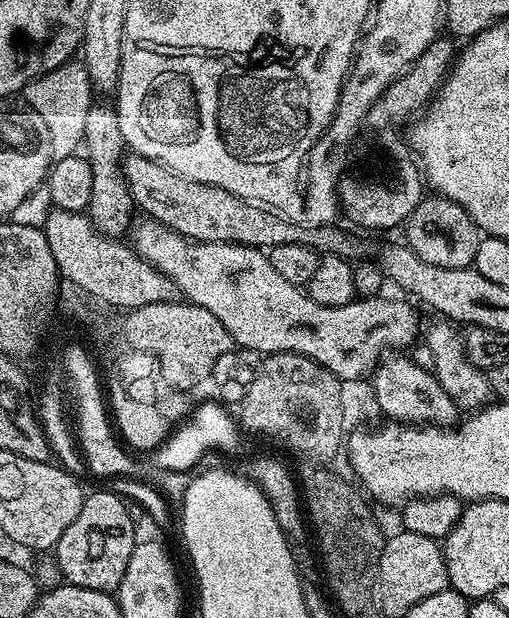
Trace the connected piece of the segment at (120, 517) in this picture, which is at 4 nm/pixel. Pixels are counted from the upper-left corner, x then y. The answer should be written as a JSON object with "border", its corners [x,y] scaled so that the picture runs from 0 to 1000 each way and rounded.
{"border":[[[212,794],[183,798],[177,804],[173,799],[161,809],[147,846],[124,859],[108,883],[112,914],[134,945],[204,960],[226,956],[238,948],[242,924],[250,924],[250,909],[257,905],[265,880],[261,837],[250,819],[236,803]]]}

